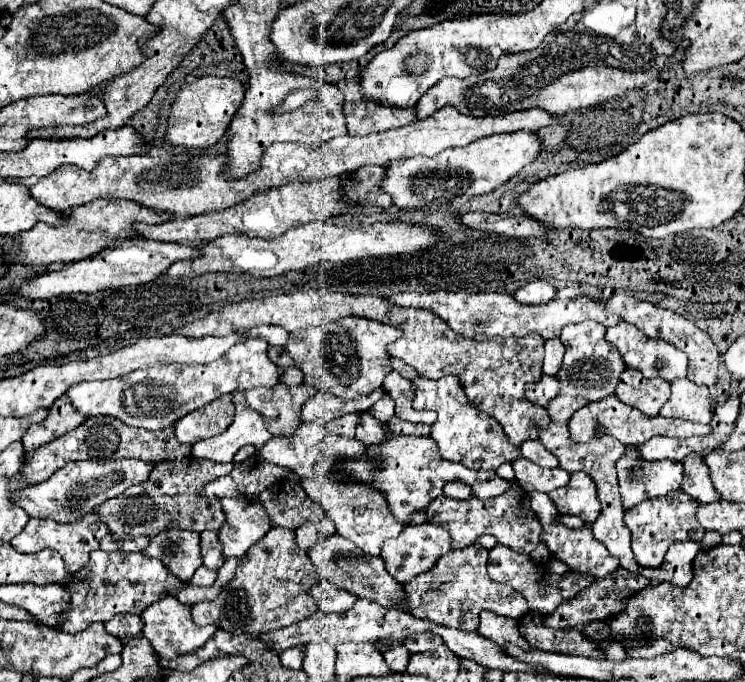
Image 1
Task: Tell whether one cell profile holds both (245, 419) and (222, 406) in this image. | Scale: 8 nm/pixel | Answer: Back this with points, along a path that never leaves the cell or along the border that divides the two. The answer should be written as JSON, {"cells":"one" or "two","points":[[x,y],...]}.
{"cells":"two","points":[[192,446],[199,441],[221,435],[231,426],[236,415],[236,405],[232,394]]}

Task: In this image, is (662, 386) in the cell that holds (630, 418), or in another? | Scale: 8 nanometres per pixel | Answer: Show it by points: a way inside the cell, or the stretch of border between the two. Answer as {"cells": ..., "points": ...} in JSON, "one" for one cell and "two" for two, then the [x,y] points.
{"cells":"two","points":[[615,394],[623,403],[630,405],[632,408],[638,409],[641,413],[646,413],[650,416],[657,416],[659,414]]}

